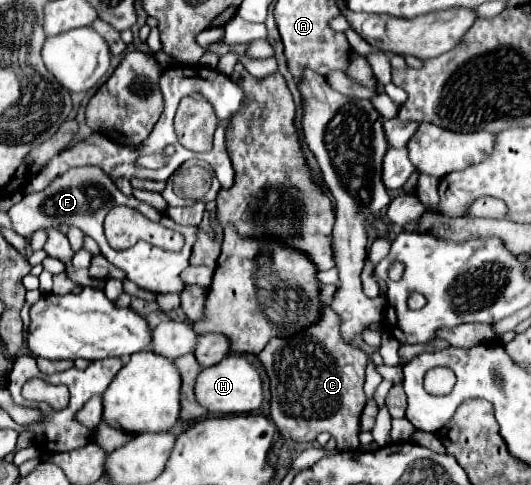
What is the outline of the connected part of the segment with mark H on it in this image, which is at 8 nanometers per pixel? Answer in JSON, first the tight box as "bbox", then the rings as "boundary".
{"bbox":[196,355,262,415],"boundary":[[[232,355],[200,371],[200,377],[196,379],[196,399],[204,409],[216,415],[250,413],[262,405],[262,381],[258,371],[244,357]]]}

